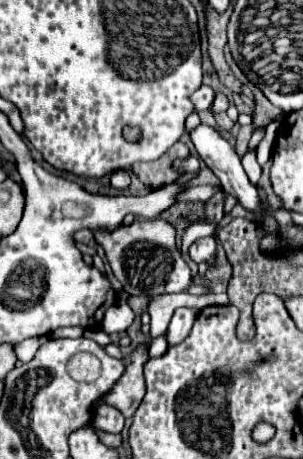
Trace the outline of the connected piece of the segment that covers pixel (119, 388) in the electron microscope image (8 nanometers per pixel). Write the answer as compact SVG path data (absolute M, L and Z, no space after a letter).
M139 343L135 351L129 355L129 365L125 367L125 373L121 379L109 389L109 393L103 397L105 403L115 405L125 419L133 417L137 411L143 395L145 395L145 379L143 379L143 365L147 363L147 343Z

